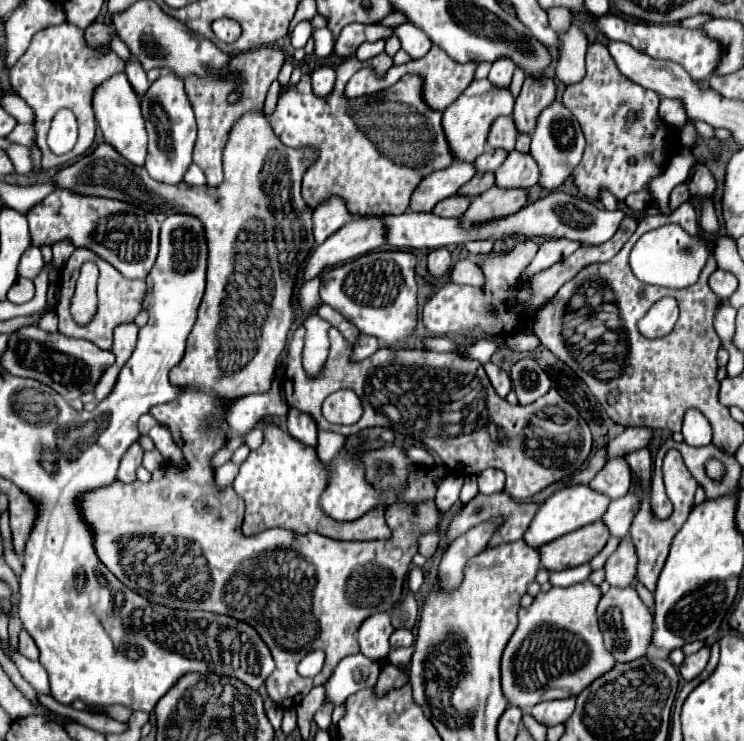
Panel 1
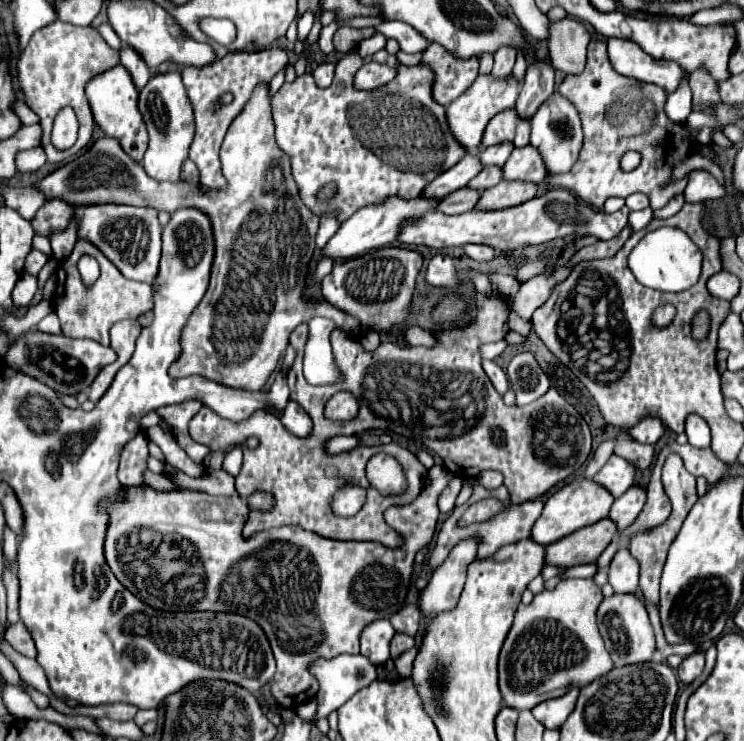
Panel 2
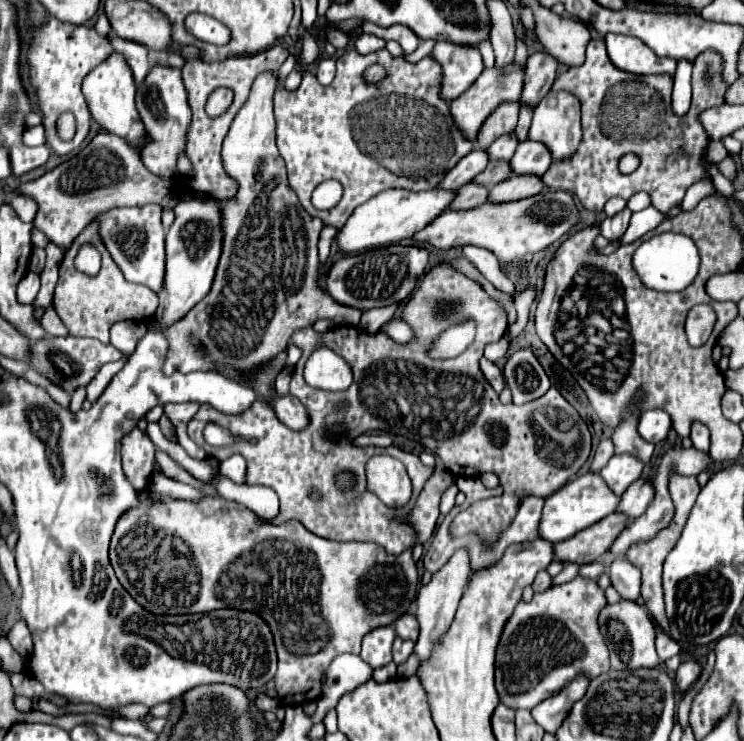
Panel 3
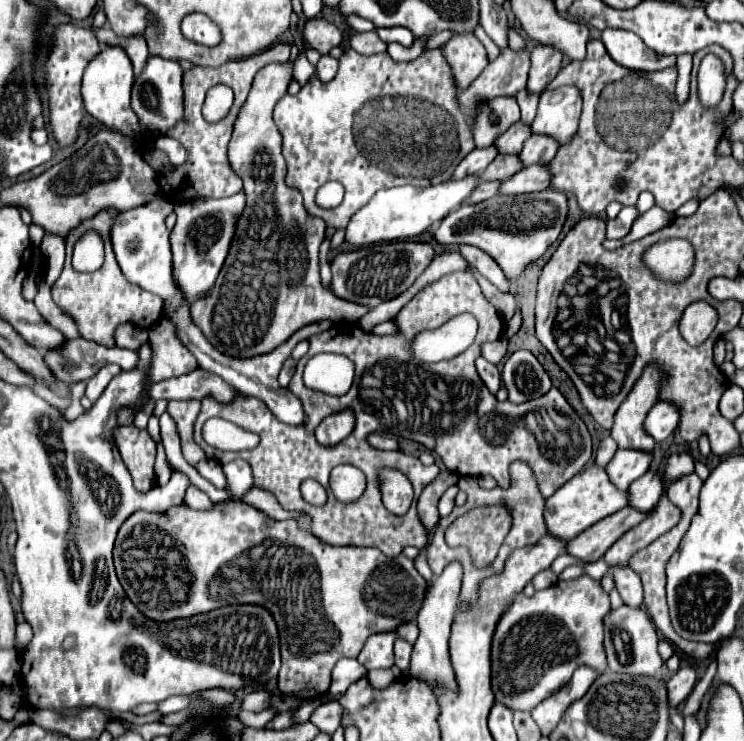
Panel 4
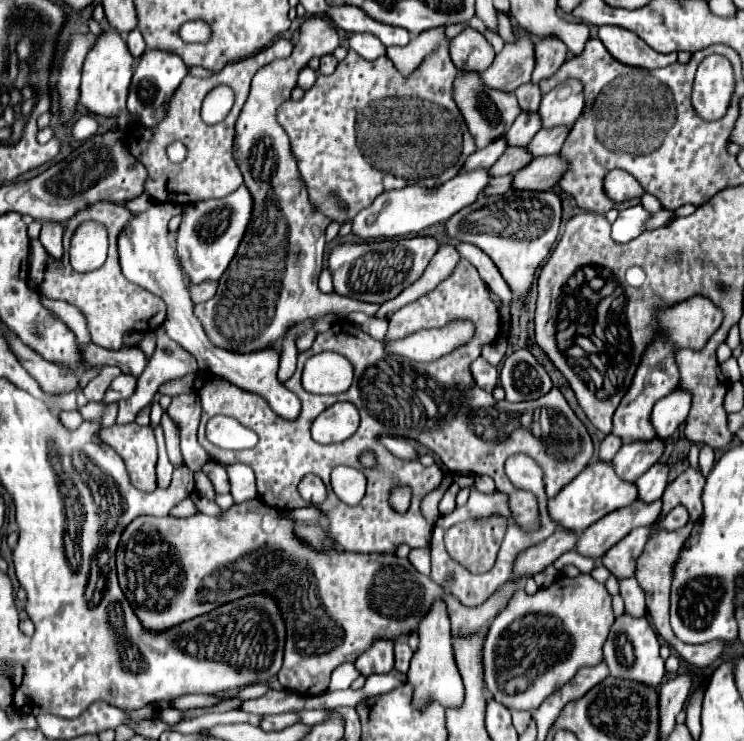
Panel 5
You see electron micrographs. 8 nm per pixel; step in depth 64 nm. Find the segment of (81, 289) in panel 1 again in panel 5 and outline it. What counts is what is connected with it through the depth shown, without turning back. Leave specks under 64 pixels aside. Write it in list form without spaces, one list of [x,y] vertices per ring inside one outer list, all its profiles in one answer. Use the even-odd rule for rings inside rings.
[[[82,222],[70,240],[70,266],[76,272],[92,272],[102,266],[106,252],[106,228],[100,222]]]

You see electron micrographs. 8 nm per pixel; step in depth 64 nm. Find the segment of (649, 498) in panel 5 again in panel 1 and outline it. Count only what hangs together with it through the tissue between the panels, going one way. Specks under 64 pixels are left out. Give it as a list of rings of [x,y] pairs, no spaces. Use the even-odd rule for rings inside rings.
[[[628,492],[626,496],[610,502],[606,514],[602,516],[602,522],[610,528],[612,536],[624,538],[628,534],[634,514],[638,512],[638,506],[640,506],[640,498],[634,492]]]

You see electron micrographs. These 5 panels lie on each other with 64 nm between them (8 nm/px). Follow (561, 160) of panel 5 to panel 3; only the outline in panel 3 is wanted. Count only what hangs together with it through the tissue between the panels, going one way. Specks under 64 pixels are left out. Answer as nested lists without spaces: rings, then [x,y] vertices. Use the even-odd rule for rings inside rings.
[[[524,174],[524,176],[512,176],[500,184],[496,184],[490,190],[490,202],[510,202],[510,200],[520,200],[534,196],[542,192],[544,182],[542,178],[534,178],[534,174]]]

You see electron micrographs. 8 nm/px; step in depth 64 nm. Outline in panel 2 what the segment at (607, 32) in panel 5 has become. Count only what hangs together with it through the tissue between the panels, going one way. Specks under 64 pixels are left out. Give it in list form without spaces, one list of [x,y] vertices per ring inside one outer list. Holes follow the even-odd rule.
[[[610,38],[608,56],[616,72],[642,82],[654,82],[668,92],[676,90],[682,78],[682,68],[676,62],[656,62],[636,42],[626,38]]]

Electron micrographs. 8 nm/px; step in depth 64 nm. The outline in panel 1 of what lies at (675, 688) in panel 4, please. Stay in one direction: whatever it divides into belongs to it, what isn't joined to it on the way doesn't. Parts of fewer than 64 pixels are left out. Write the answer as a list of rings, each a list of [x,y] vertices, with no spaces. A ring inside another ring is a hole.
[[[704,646],[702,650],[698,650],[696,654],[686,656],[684,662],[682,662],[682,666],[680,666],[680,674],[682,674],[682,678],[684,678],[686,682],[692,680],[692,678],[696,678],[696,676],[706,668],[708,658],[710,658],[710,648],[706,648],[706,646]]]

